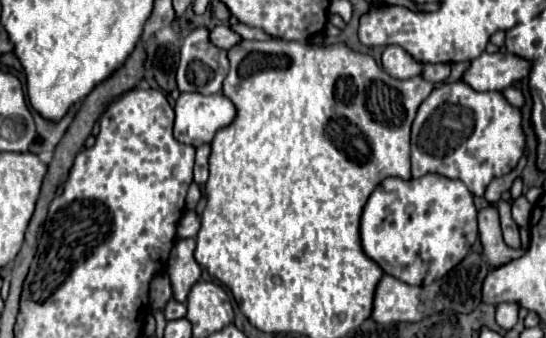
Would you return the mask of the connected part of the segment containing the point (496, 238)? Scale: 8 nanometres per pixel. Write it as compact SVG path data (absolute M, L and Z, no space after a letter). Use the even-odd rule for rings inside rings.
M495 205L483 207L479 211L479 239L483 245L483 255L493 267L503 265L521 255L519 249L511 249L505 245L499 227L499 211Z

